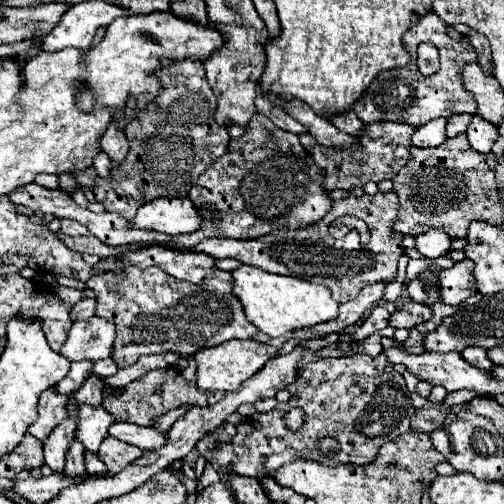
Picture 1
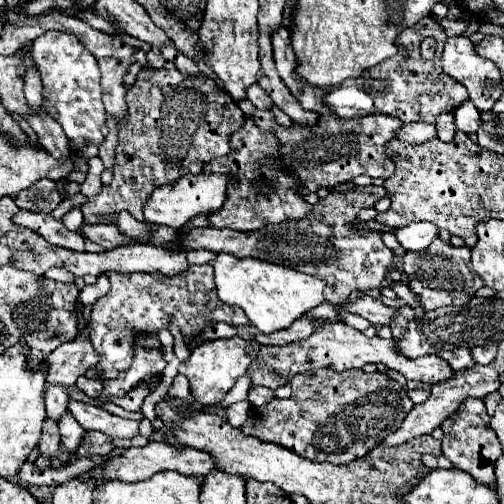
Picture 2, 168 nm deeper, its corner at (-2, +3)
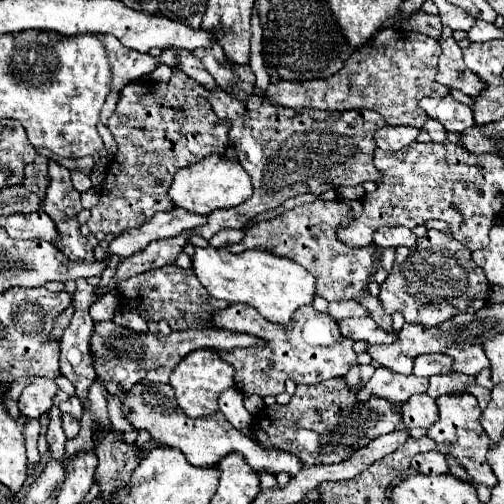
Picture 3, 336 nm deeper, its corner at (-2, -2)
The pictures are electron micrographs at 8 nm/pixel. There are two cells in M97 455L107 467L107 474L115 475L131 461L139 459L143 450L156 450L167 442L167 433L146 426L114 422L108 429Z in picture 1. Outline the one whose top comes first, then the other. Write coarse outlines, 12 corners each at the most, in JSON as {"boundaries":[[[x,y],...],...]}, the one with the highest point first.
{"boundaries":[[[114,422],[109,436],[140,450],[156,450],[167,433],[146,426]],[[106,436],[97,455],[115,475],[143,450]]]}

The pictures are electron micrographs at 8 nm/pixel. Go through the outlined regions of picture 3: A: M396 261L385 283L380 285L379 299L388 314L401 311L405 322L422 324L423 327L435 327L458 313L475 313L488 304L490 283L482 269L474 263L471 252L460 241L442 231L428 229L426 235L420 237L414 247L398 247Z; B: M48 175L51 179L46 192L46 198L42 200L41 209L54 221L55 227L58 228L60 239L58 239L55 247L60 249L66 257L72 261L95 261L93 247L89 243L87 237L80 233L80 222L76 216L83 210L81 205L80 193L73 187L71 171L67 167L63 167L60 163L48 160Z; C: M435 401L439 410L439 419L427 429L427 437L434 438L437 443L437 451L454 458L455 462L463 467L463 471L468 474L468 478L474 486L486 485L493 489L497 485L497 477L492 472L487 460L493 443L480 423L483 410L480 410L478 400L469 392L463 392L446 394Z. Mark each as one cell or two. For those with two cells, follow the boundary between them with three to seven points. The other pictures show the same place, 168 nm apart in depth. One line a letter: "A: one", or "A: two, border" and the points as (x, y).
A: one
B: one
C: one

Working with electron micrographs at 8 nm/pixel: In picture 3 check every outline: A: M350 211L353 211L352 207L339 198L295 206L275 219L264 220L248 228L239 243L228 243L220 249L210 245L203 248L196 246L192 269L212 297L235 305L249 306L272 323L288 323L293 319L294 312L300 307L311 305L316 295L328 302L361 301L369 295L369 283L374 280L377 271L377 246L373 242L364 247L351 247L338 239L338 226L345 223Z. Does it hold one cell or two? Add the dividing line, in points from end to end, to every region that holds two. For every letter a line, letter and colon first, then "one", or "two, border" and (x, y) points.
A: two, border (221, 248), (235, 253), (260, 248), (289, 258), (313, 276), (317, 294)

